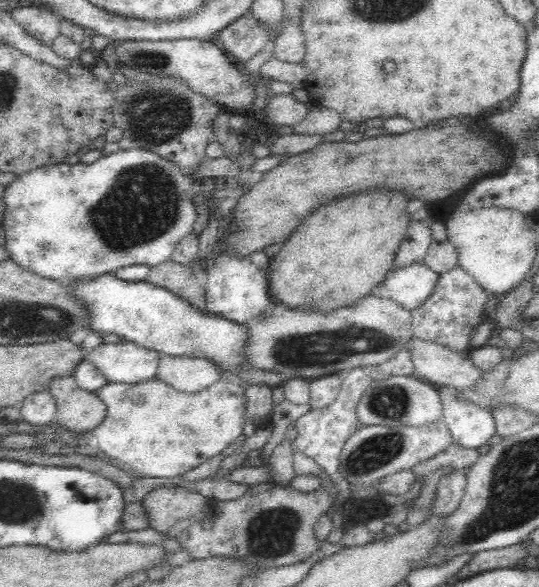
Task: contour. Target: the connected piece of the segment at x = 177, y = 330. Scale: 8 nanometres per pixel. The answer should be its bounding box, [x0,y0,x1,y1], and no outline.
[70,273,248,375]

